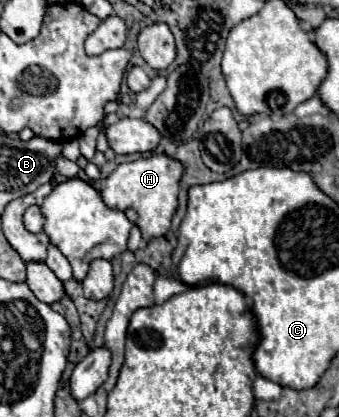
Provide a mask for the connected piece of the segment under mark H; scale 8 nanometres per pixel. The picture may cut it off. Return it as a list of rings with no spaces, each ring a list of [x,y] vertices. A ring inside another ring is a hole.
[[[165,153],[141,157],[131,163],[119,165],[105,181],[105,189],[101,197],[107,207],[125,211],[133,209],[137,213],[137,227],[145,239],[163,237],[171,227],[171,217],[177,209],[177,193],[179,193],[179,179],[183,175],[183,165]]]

